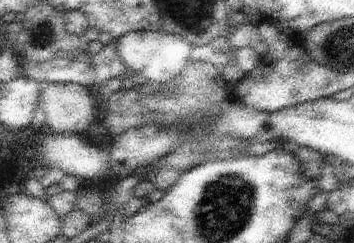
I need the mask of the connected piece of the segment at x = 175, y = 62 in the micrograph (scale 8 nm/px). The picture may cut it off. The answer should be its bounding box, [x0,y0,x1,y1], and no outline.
[117,30,191,83]

